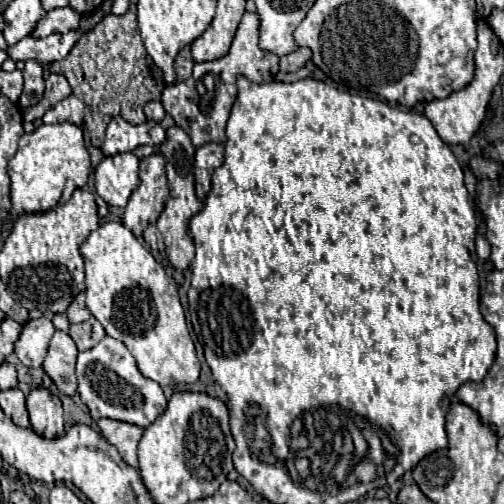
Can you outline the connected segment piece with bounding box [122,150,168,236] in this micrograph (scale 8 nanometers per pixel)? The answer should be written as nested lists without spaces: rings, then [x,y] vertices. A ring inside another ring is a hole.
[[[156,150],[150,158],[140,162],[140,186],[132,192],[128,206],[124,210],[122,222],[134,236],[142,236],[148,224],[156,224],[164,204],[168,200],[168,182],[166,182],[166,160]]]

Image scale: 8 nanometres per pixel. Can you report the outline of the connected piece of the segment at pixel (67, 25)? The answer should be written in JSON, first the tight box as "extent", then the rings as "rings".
{"extent":[32,6,80,36],"rings":[[[66,6],[66,8],[54,8],[50,10],[36,26],[36,30],[32,32],[32,36],[50,36],[54,32],[70,32],[70,30],[76,30],[80,24],[80,14]]]}

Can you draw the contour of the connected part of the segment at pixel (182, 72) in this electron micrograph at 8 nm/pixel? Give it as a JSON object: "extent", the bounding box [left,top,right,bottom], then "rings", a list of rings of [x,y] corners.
{"extent":[174,46,194,82],"rings":[[[186,46],[186,48],[176,56],[174,66],[176,66],[176,72],[178,72],[178,82],[182,82],[182,80],[186,80],[186,78],[190,76],[192,66],[194,66],[194,60],[192,60],[192,56],[190,56],[190,46]]]}

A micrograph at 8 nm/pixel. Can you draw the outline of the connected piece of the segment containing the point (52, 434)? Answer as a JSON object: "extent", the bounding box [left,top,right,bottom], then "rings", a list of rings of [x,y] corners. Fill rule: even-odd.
{"extent":[26,386,64,438],"rings":[[[34,386],[26,398],[30,426],[42,438],[58,438],[64,434],[62,402],[54,398],[46,388]]]}

